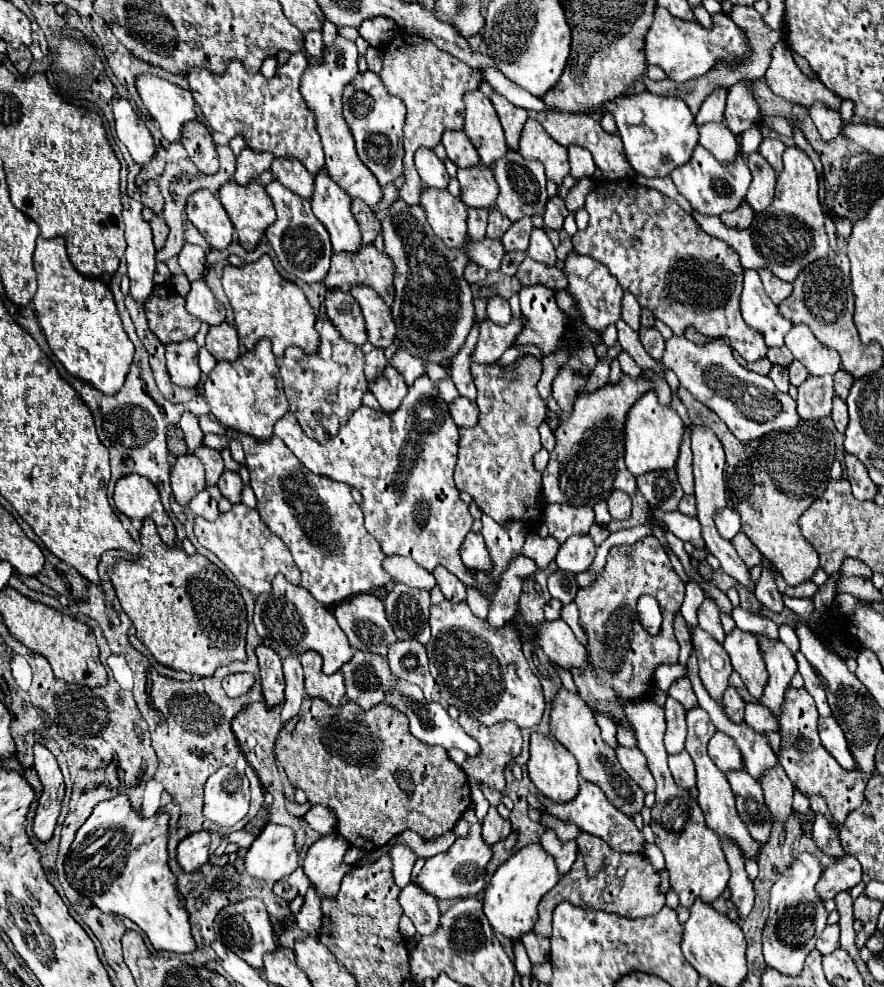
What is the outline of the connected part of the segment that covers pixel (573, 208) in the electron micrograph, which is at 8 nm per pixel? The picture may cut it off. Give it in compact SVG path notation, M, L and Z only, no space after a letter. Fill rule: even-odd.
M581 178L581 180L571 188L571 192L569 192L567 200L565 200L567 210L569 210L569 212L577 212L579 208L583 208L585 196L587 196L591 190L593 190L591 178Z

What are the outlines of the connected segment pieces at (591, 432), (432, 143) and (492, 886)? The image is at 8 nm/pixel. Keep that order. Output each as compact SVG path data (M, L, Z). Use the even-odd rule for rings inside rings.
M621 374L617 384L605 384L595 392L579 394L573 414L559 424L555 430L555 450L543 472L543 492L547 494L547 504L575 504L575 506L595 506L607 500L613 490L623 490L629 496L635 492L635 476L627 470L623 462L623 424L627 422L627 410L633 402L651 390L651 382L643 376L631 378Z
M397 34L383 52L383 70L379 78L387 86L387 92L399 96L407 106L407 120L403 126L405 186L399 190L399 196L409 204L419 204L421 178L413 166L413 154L421 146L435 148L445 130L463 130L463 94L479 86L481 74L465 62L459 62L453 54L439 50L433 42L427 42L427 38Z
M527 844L515 852L489 880L483 898L483 912L495 932L501 932L509 940L519 938L525 932L531 932L537 922L537 904L539 900L559 882L561 874L551 858L539 844Z

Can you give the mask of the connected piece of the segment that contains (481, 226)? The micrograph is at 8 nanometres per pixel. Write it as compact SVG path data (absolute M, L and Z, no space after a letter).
M469 208L469 218L467 218L467 238L481 242L481 238L485 238L485 228L487 228L487 214L489 210L475 210Z

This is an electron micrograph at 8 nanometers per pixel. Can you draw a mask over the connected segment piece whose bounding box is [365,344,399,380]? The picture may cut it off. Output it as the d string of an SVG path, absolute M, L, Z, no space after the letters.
M391 344L391 346L387 346L387 348L377 348L377 346L373 346L371 352L365 354L365 376L367 376L367 380L373 380L373 378L377 378L379 374L383 374L385 366L389 364L389 358L395 354L397 348L399 348L397 344Z

